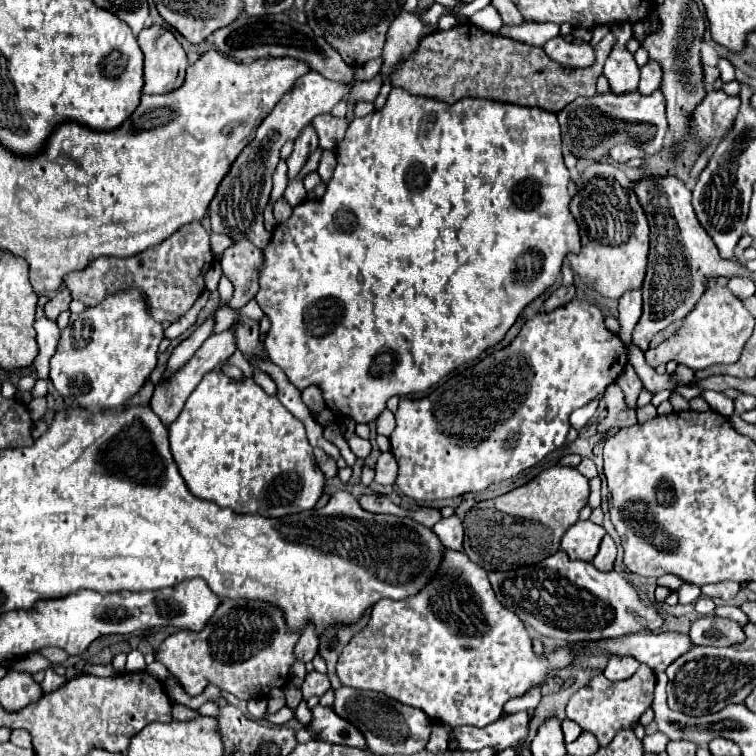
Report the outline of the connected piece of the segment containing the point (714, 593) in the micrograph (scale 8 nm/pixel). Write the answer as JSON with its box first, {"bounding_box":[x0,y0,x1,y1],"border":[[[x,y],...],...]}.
{"bounding_box":[701,580,739,600],"border":[[[723,580],[723,582],[715,582],[715,584],[709,584],[709,586],[703,586],[701,592],[709,598],[721,598],[721,600],[733,600],[739,592],[739,584],[735,582],[729,582],[729,580]]]}

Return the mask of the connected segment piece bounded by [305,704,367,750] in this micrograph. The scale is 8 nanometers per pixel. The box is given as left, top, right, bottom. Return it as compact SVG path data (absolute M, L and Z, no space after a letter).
M317 704L311 714L313 714L313 720L305 726L305 730L309 730L315 740L367 750L367 742L361 730L349 720L337 716L333 708Z

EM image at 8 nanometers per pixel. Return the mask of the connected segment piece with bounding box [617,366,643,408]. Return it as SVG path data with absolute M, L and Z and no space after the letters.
M625 366L625 370L623 370L621 376L617 378L617 384L619 384L621 390L625 392L627 404L635 408L635 402L637 402L637 398L639 398L639 392L643 390L643 382L641 382L639 376L635 374L633 366Z

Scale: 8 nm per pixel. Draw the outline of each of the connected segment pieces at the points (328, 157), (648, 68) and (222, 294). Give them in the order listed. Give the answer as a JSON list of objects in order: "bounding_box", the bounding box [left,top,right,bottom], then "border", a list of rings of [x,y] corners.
[{"bounding_box":[317,150,337,184],"border":[[[325,150],[319,161],[317,172],[321,177],[322,182],[328,184],[330,181],[333,171],[337,165],[335,153],[332,151]]]},{"bounding_box":[639,60,663,94],"border":[[[649,60],[643,68],[641,68],[641,82],[639,82],[639,90],[643,94],[651,94],[653,90],[657,90],[661,86],[663,80],[663,68],[659,62]]]},{"bounding_box":[217,276,233,308],"border":[[[223,276],[221,282],[219,282],[217,292],[219,292],[219,308],[227,306],[231,302],[231,298],[233,298],[233,284],[231,284],[231,280]]]}]

